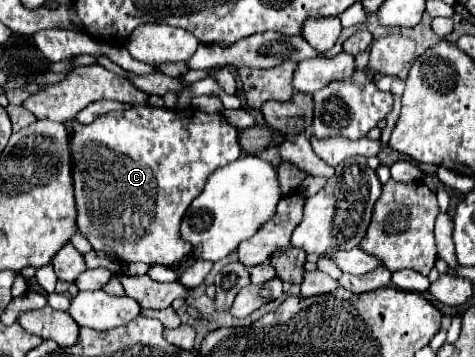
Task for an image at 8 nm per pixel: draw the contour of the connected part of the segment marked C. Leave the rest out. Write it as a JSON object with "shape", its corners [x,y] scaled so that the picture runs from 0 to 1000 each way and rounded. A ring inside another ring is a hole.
{"shape":[[[297,294],[284,305],[276,300],[263,311],[234,311],[225,322],[204,328],[204,339],[196,339],[187,350],[162,350],[158,339],[145,339],[141,350],[149,367],[149,423],[154,423],[154,457],[158,457],[154,501],[158,501],[158,557],[162,557],[162,630],[166,630],[166,647],[192,681],[192,692],[200,703],[229,709],[234,720],[242,720],[255,737],[309,737],[309,742],[343,742],[343,748],[377,742],[406,703],[406,692],[381,669],[381,653],[377,653],[381,613],[385,613],[394,580],[402,574],[402,563],[427,535],[436,496],[453,473],[503,445],[507,412],[503,412],[503,389],[499,389],[499,361],[486,356],[465,317],[427,317],[406,300],[364,311],[364,305],[347,305],[347,300],[322,300],[322,294]]]}

